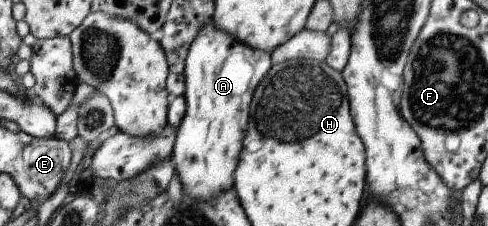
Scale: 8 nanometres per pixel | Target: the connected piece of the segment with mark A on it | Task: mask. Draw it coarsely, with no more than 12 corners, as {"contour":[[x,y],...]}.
{"contour":[[211,20],[184,60],[170,158],[184,195],[232,188],[269,53]]}

